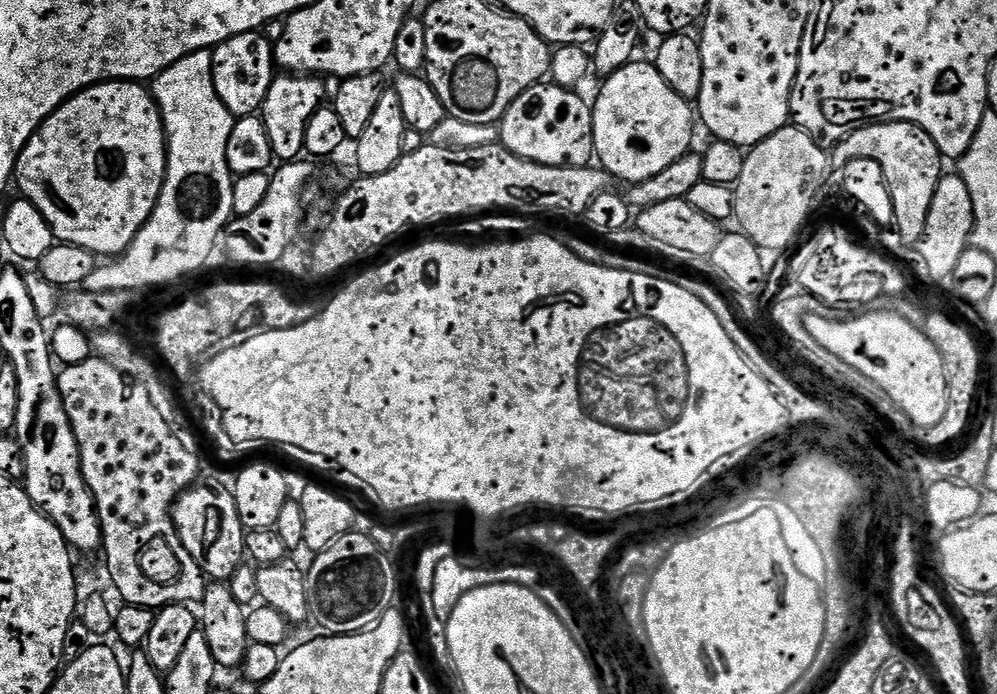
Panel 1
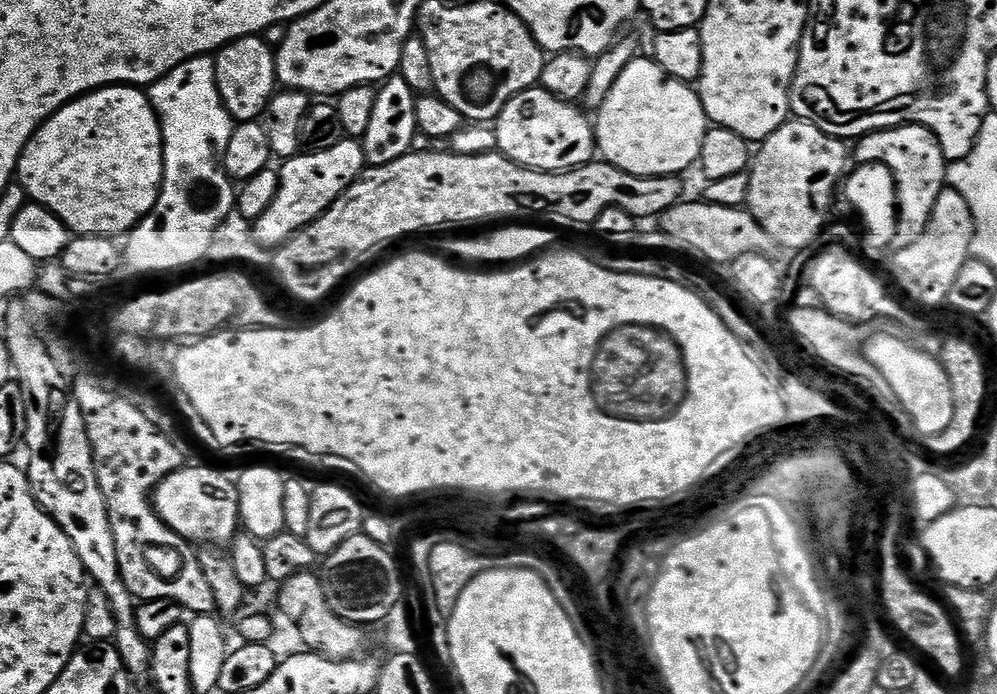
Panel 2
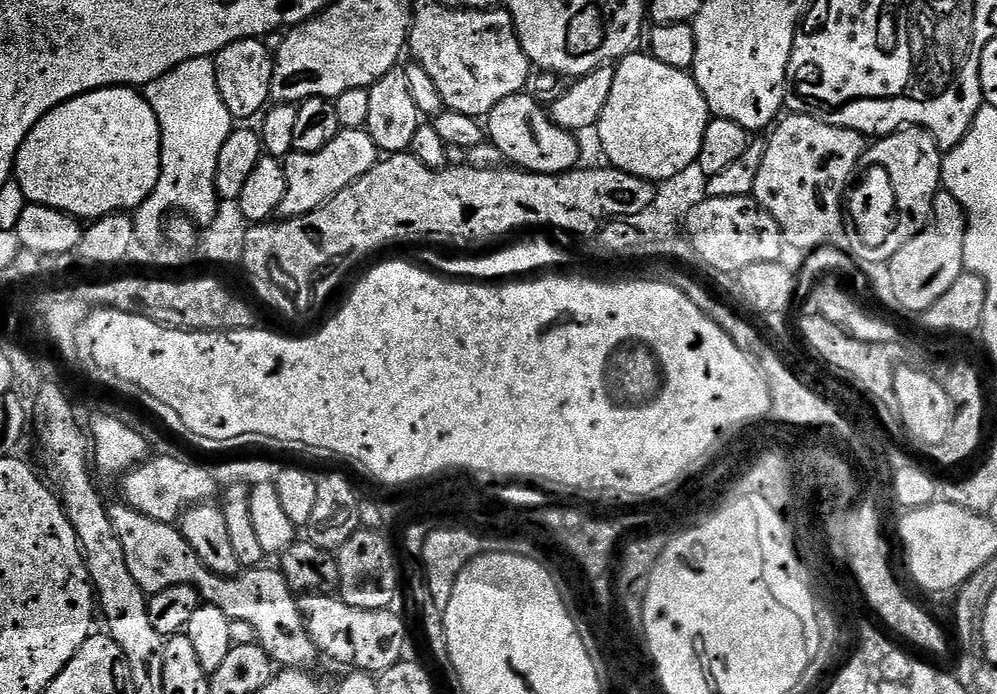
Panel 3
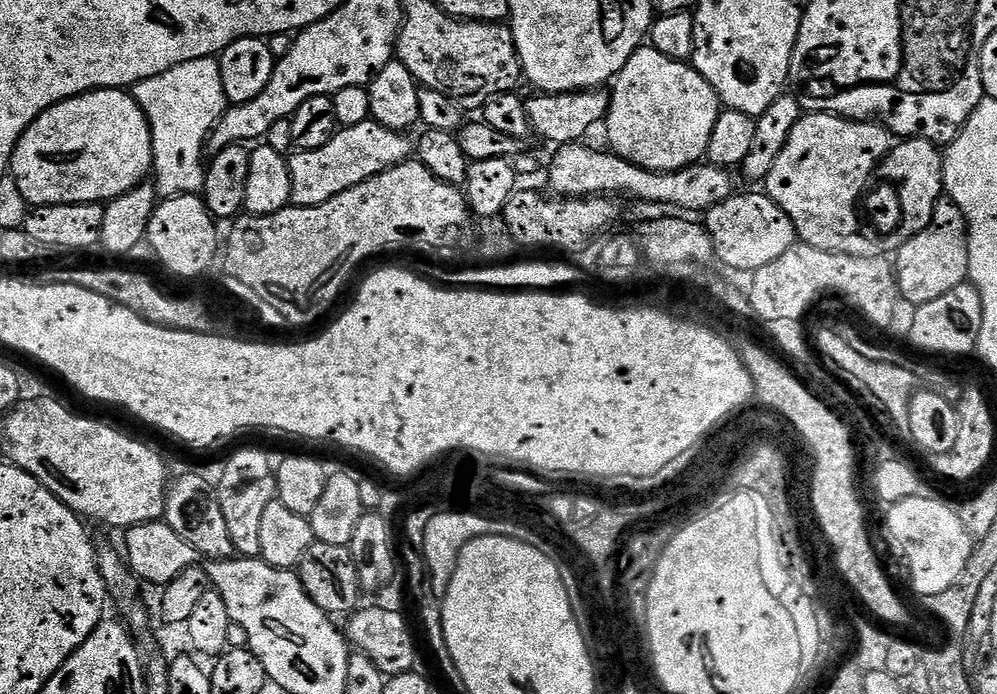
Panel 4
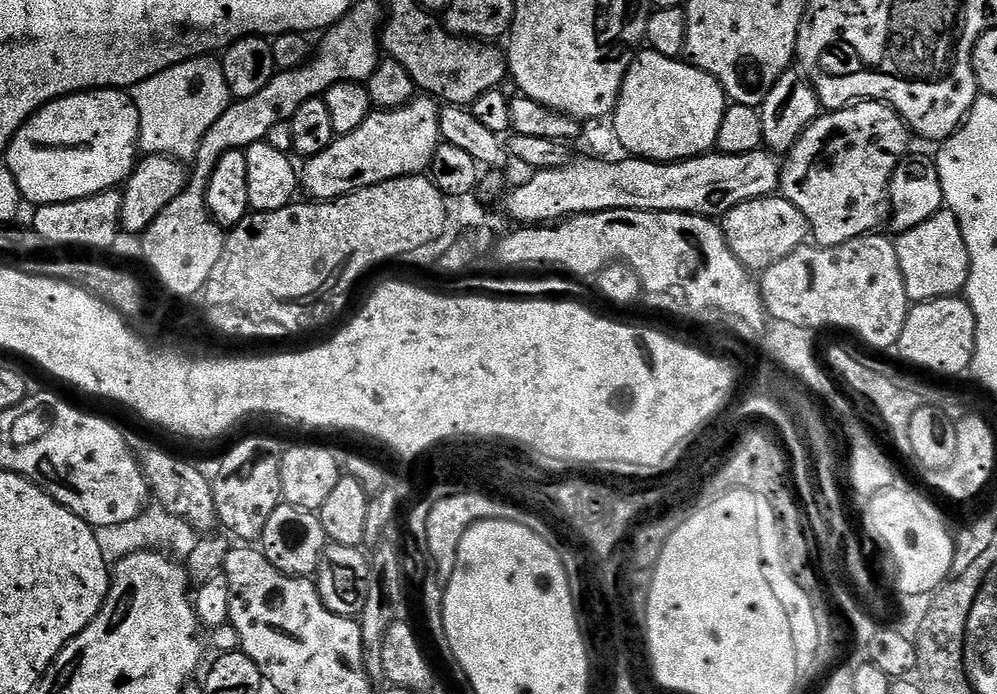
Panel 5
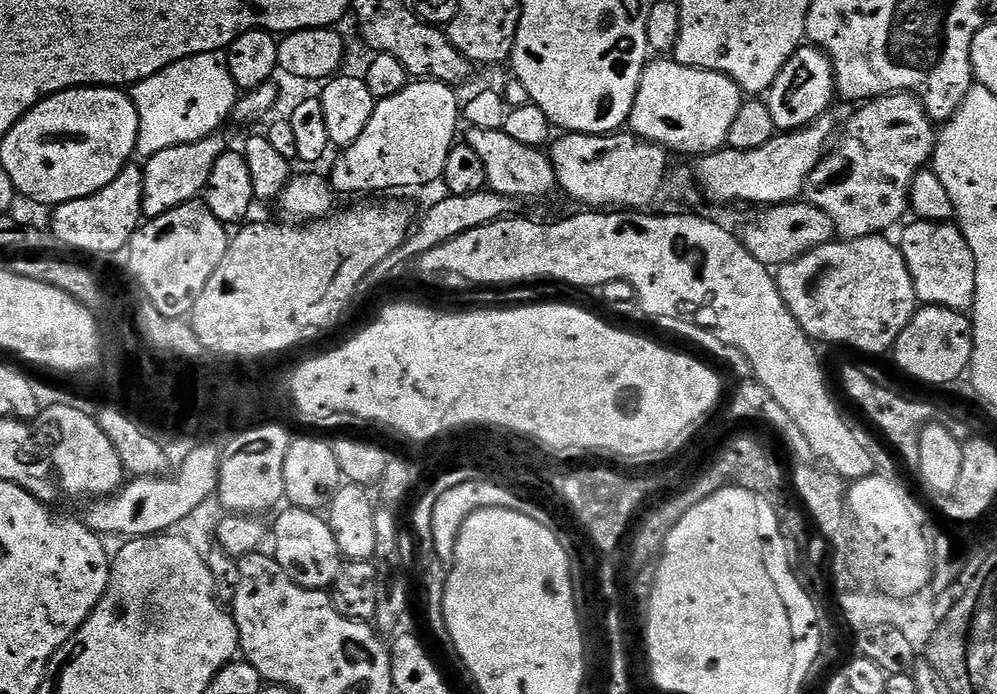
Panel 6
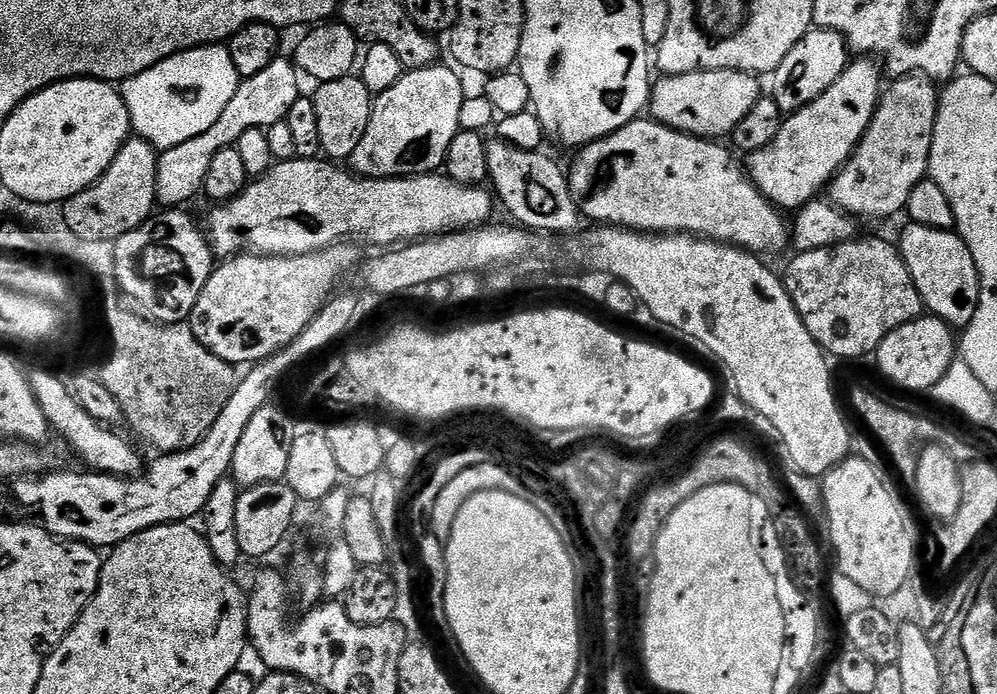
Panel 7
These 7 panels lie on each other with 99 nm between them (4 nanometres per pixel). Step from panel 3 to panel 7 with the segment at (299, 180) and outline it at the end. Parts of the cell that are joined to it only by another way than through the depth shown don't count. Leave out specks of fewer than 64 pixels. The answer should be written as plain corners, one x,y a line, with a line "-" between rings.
437,62
429,68
405,71
404,76
390,86
390,90
379,93
373,99
370,126
366,126
366,134
362,134
362,142
358,142
358,150
354,150
350,157
350,168
355,175
366,176
370,180
393,180
399,176
436,174
443,169
446,150
450,150
450,142
454,142
460,133
458,114
466,99
466,91
460,81
461,73
455,67
443,68
442,64

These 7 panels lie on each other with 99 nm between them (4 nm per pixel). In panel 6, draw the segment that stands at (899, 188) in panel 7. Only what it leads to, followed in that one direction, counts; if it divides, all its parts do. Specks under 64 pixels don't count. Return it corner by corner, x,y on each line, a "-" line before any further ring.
877,96
857,108
860,109
845,124
843,121
840,141
838,136
831,151
821,158
818,166
814,166
808,181
804,183
803,191
807,203
825,212
834,222
836,236
846,240
887,233
887,228
894,227
904,215
909,215
908,190
912,179
931,161
937,138
933,120
914,96

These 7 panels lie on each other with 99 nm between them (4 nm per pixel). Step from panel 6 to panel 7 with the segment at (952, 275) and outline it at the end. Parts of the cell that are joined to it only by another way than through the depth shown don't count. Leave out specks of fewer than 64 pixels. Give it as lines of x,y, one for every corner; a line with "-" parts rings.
905,223
904,233
898,239
900,257
906,262
906,270
910,270
910,278
914,278
914,286
922,298
925,309
931,315
947,322
953,330
962,330
974,318
974,310
980,305
980,275
974,262
974,254
966,246
960,233
955,230
934,230
930,226

